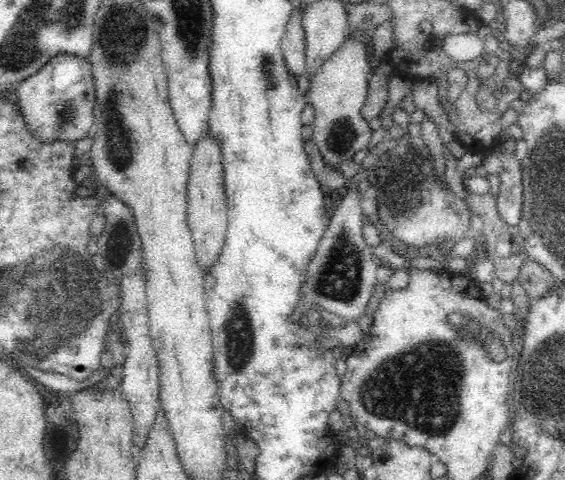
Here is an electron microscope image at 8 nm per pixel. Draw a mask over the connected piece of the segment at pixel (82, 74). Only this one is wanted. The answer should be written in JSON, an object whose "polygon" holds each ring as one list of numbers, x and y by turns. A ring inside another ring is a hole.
{"polygon":[[59,54,37,73,16,85,17,106,25,122,25,130,37,142,71,142,78,144,91,133,95,107,95,84,91,64,85,58]]}

